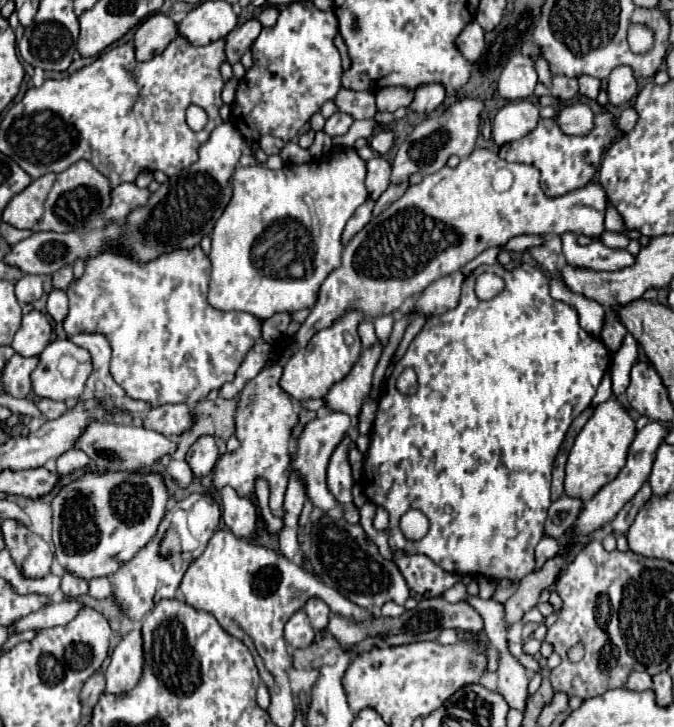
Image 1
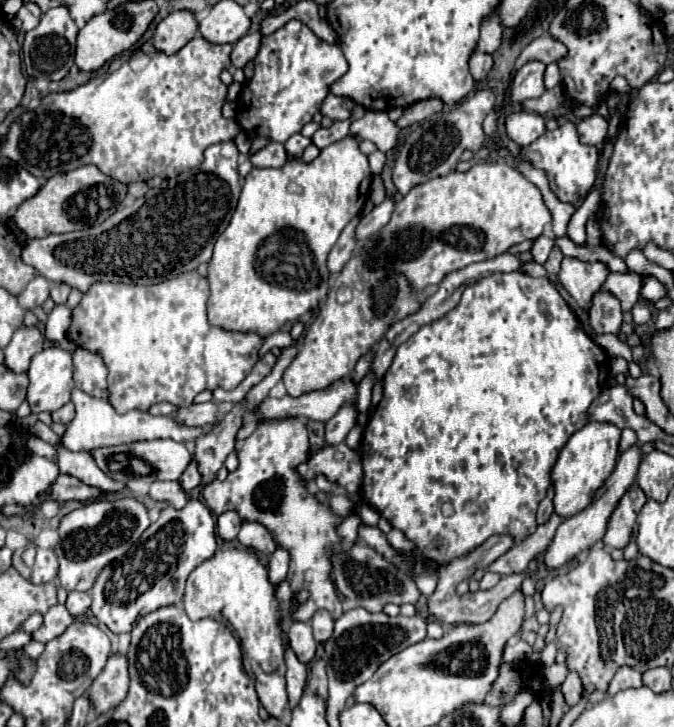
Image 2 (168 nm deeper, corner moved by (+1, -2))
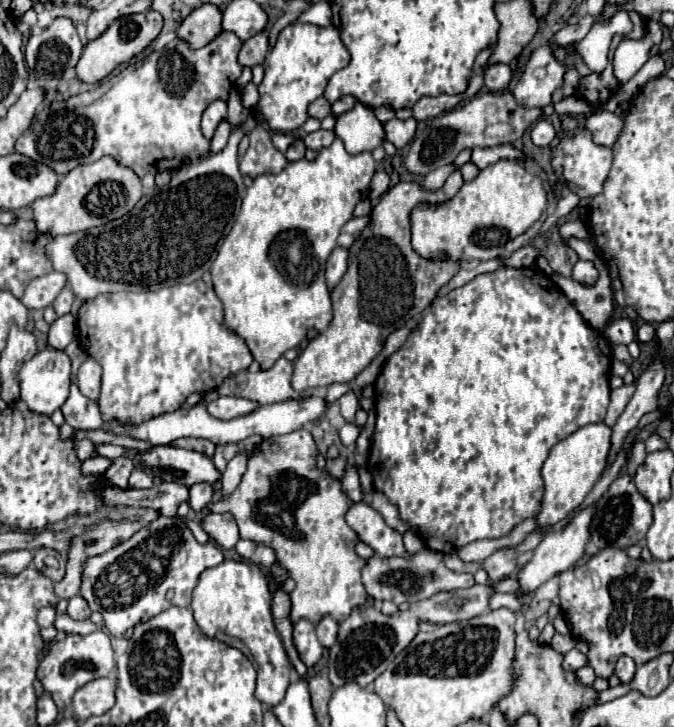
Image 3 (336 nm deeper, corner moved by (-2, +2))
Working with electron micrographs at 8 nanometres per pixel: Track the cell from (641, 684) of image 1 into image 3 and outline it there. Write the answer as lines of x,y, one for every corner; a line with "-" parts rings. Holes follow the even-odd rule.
621,656
621,658
617,660
617,664
615,664
615,674
619,676
619,680
621,680
623,684
631,682
631,678
633,678
633,674
635,674
635,662
633,662
633,658

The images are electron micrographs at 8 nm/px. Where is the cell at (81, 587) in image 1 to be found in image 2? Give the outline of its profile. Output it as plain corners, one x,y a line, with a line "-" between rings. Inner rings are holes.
70,592
68,600
66,600
66,608
72,616
80,616
90,608
90,596
88,592

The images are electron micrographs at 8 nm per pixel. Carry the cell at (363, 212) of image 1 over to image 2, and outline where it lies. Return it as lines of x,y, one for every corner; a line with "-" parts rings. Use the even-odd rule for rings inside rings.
360,216
350,220
350,224
346,224
346,228
342,230
342,236
338,238
334,248
330,250
330,256
328,256
330,272
340,272
344,268
344,264
352,258
352,252
354,252
354,248
358,244
358,240
354,240
354,232
358,228
358,220
360,220

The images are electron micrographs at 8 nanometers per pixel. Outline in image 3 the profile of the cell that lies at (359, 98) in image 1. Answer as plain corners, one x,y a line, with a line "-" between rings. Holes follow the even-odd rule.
323,96
317,98
313,104
309,104
309,116
311,118
323,120
327,114
331,114
331,106
329,106
329,102

